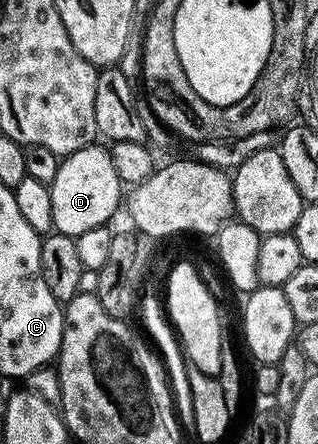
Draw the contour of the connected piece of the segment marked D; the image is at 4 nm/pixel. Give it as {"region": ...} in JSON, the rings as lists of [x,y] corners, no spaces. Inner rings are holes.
{"region":[[[85,145],[80,151],[61,158],[56,179],[49,185],[54,229],[69,237],[79,237],[84,231],[92,231],[92,227],[106,225],[109,217],[117,211],[118,204],[121,201],[123,204],[124,182],[118,178],[110,149],[101,149],[100,145]]]}

